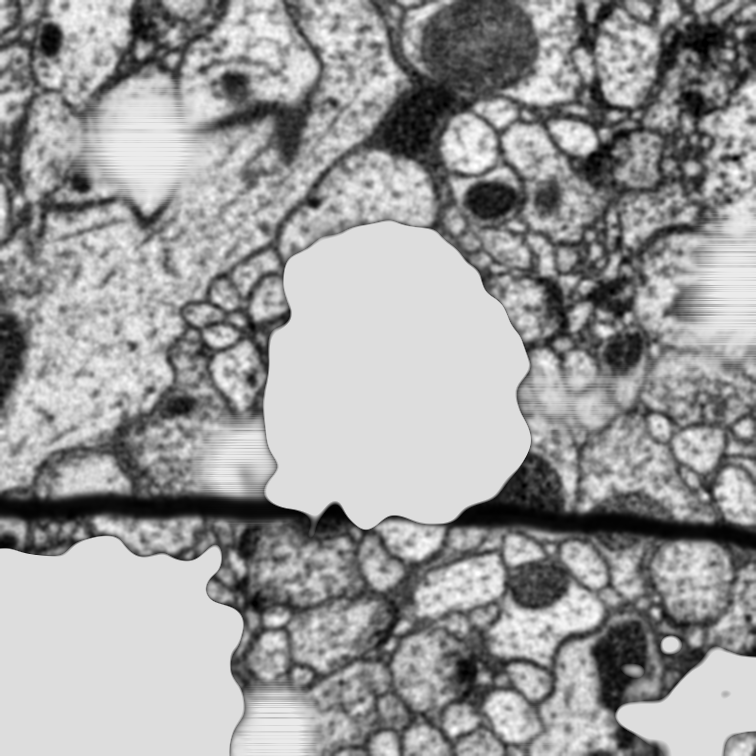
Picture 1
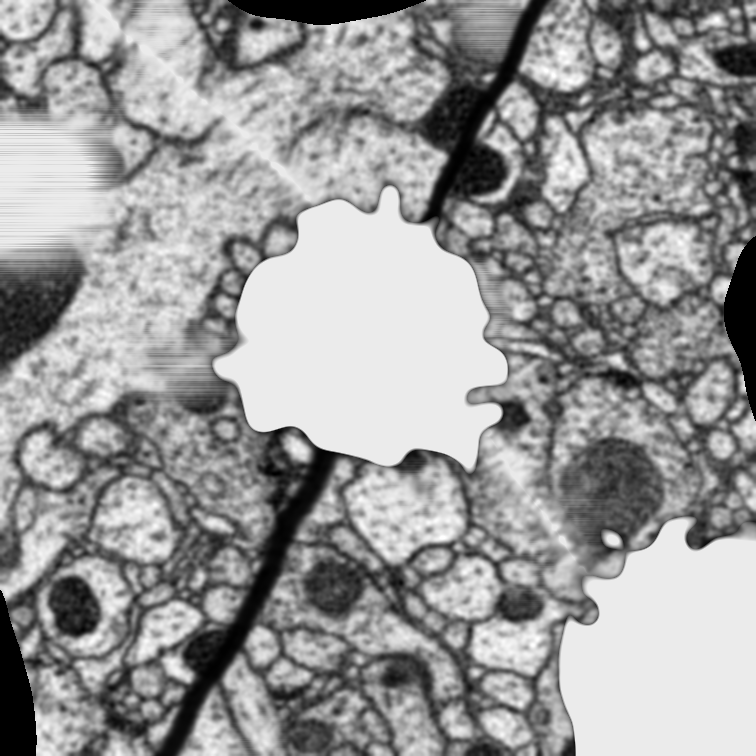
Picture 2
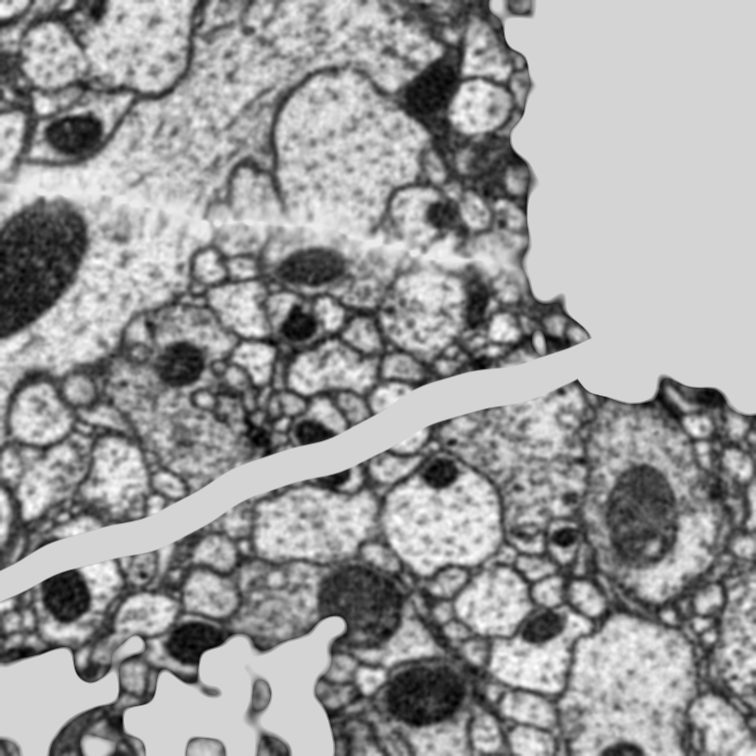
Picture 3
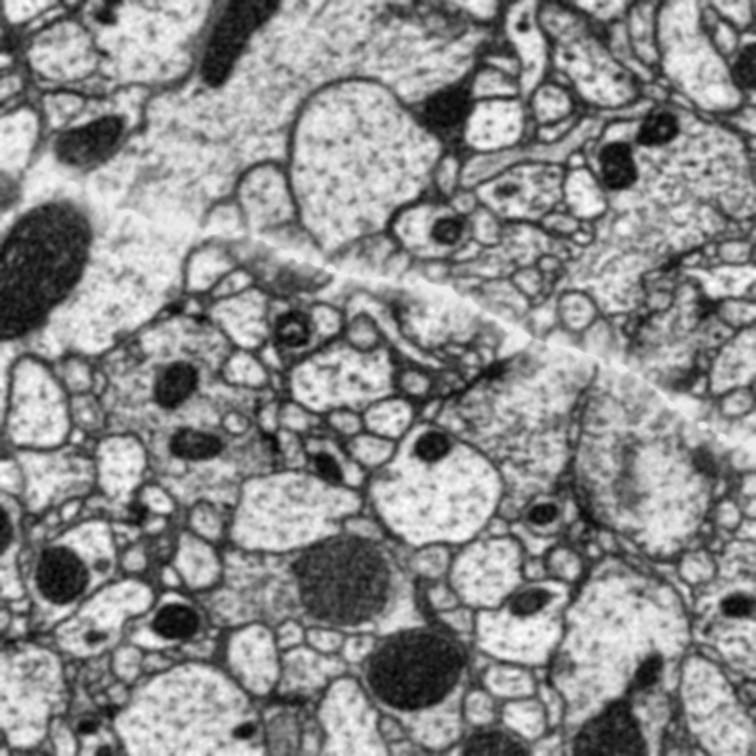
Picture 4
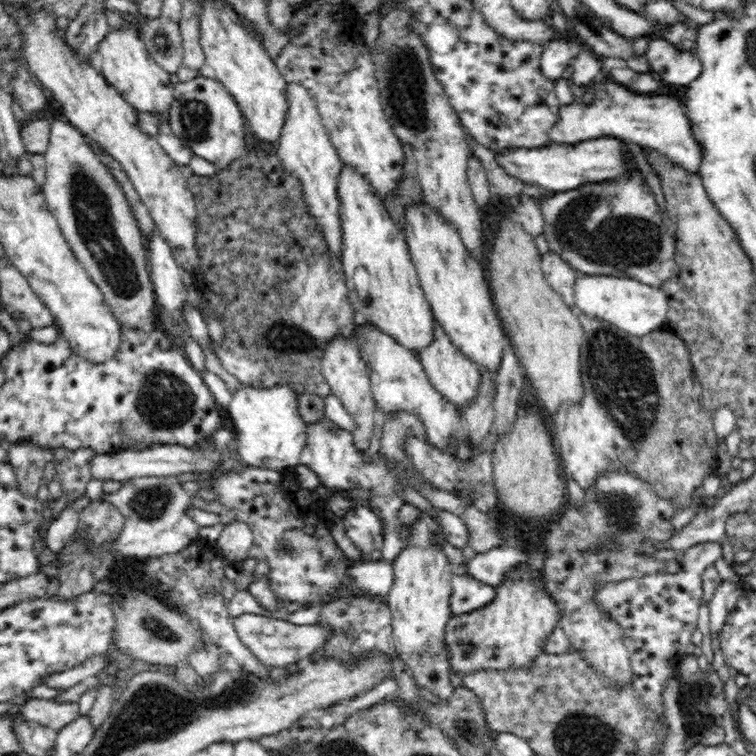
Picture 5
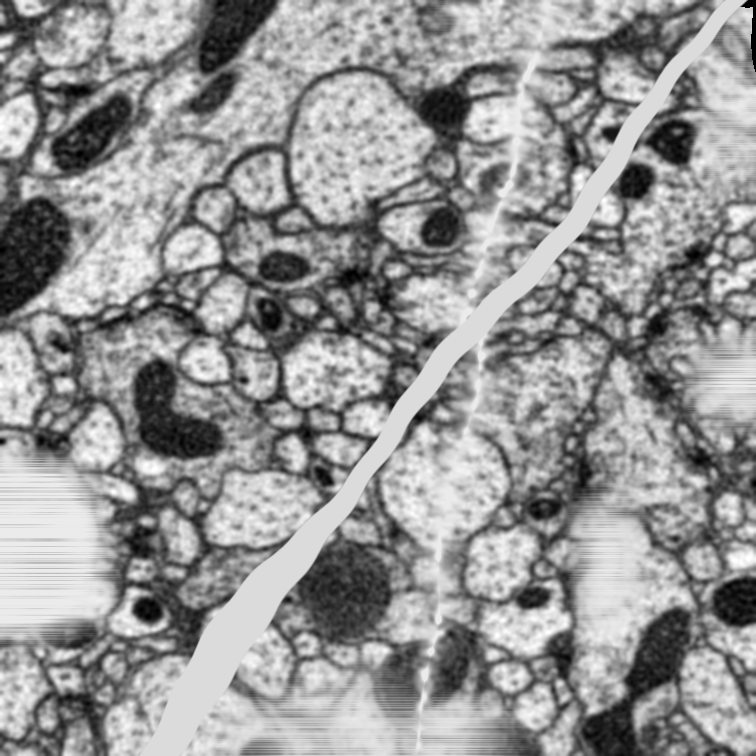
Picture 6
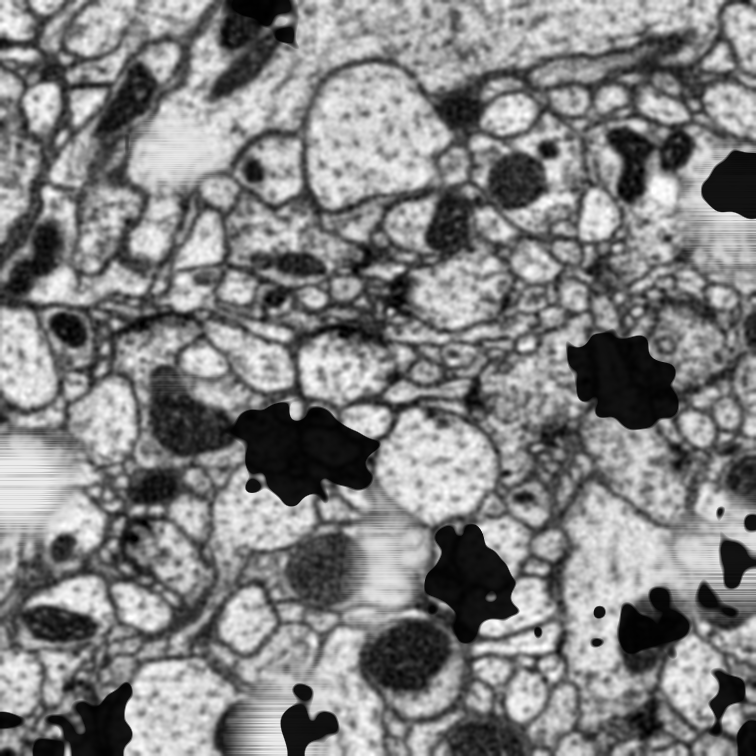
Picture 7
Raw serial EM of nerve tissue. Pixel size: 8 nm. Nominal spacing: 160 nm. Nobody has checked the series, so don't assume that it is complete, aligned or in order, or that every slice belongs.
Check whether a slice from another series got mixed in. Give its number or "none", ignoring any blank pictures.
5

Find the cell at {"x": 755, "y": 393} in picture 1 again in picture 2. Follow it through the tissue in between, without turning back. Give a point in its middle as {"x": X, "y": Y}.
{"x": 669, "y": 342}

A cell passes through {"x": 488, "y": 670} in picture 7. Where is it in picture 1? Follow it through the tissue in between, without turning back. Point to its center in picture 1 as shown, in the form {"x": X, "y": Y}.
{"x": 533, "y": 683}

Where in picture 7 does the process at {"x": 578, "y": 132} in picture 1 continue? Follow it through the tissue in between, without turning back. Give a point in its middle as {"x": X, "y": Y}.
{"x": 599, "y": 218}

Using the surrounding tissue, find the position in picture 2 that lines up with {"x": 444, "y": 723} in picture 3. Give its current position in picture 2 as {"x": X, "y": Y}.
{"x": 420, "y": 701}

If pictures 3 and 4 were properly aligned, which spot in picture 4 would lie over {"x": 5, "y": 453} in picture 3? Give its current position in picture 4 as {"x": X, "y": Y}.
{"x": 7, "y": 469}

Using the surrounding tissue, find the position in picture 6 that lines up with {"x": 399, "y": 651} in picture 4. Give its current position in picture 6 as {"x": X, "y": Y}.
{"x": 412, "y": 669}

